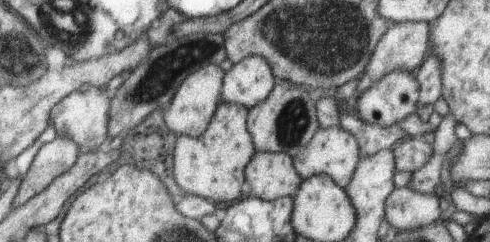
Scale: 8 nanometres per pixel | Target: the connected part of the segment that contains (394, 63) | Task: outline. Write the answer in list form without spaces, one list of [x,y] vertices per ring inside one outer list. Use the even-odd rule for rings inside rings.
[[[396,22],[391,24],[385,36],[381,37],[381,42],[373,54],[370,66],[366,66],[366,74],[362,74],[362,78],[358,79],[358,88],[353,101],[364,90],[368,90],[370,86],[373,86],[378,80],[382,80],[382,78],[386,77],[390,72],[394,72],[394,70],[414,71],[414,68],[420,66],[424,62],[424,58],[426,58],[428,40],[430,40],[430,36],[428,36],[428,24],[426,22]]]

